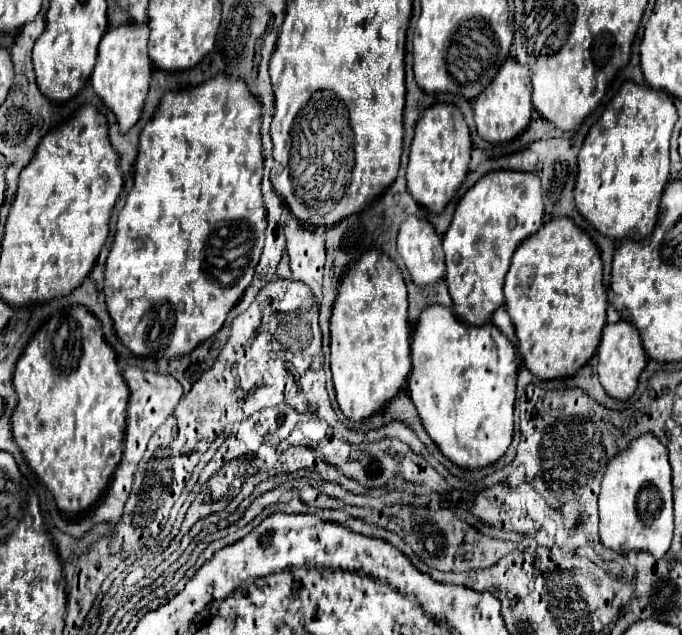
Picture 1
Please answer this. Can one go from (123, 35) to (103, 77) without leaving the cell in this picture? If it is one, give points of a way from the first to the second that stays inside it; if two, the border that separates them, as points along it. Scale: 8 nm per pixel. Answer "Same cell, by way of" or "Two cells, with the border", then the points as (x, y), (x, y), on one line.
Same cell, by way of (105, 48)

